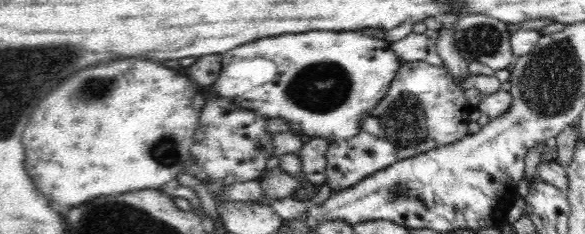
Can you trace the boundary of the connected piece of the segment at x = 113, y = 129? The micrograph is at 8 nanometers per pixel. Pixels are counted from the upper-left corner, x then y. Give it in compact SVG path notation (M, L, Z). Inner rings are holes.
M133 57L133 59L117 59L117 61L109 59L109 61L103 61L103 63L95 63L95 65L91 65L91 67L85 67L85 69L81 69L81 71L75 71L73 75L69 75L67 79L63 79L63 81L43 99L43 101L39 103L39 107L35 107L35 111L33 111L33 115L31 115L29 127L25 129L22 138L22 143L26 151L25 167L27 174L35 180L39 192L49 198L57 210L62 210L64 213L69 208L78 206L79 203L85 203L88 199L100 195L123 194L128 191L145 188L160 188L162 185L165 185L167 181L171 181L171 179L175 178L177 174L182 171L183 164L189 159L193 134L198 126L199 115L195 107L191 106L193 105L191 99L193 99L193 95L197 93L195 87L197 87L197 85L193 85L185 75L175 73L175 71L169 69L169 67L163 67L163 65L159 65L157 61L139 59L139 57Z

